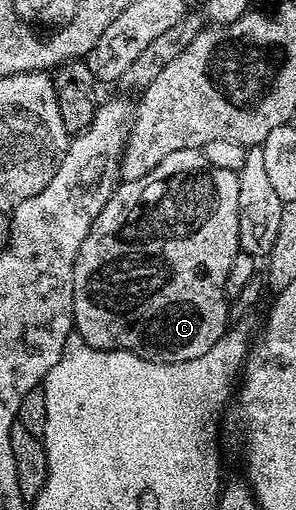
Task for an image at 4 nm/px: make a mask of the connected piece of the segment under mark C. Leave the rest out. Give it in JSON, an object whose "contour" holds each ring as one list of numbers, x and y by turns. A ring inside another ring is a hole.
{"contour":[[180,150,171,152,147,176,139,176,139,180,122,181,113,195,103,204,103,212,95,216,95,224,91,224,91,232,87,232,87,240,77,253,77,263,73,273,73,325,76,337,100,350,126,350,135,356,143,356,152,362,182,362,195,360,195,356,203,356,219,336,223,336,230,325,230,299,225,292,225,285,233,267,235,256,239,252,239,180,236,170,215,168,211,160,201,150],[157,218,165,218,161,226,157,226],[129,222,137,222,137,230,129,230],[131,250,151,250,168,255,169,268,173,282,169,288,151,288,153,294,145,294,149,300,143,304,135,316,135,324,131,320,117,320,113,314,105,314,105,310,97,308,89,298,85,298,83,288,89,278,89,272,99,266,107,258,115,258,123,252]]}

